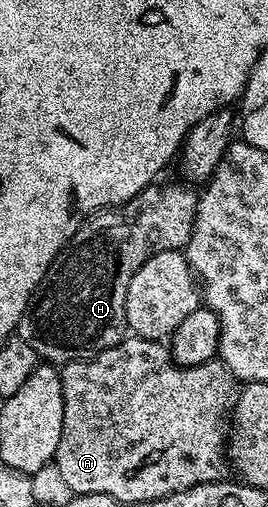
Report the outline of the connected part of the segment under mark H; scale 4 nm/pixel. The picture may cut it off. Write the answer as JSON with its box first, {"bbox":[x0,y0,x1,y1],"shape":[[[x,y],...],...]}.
{"bbox":[16,182,199,366],"shape":[[[155,182],[145,188],[136,198],[105,210],[99,210],[83,219],[76,234],[67,242],[62,253],[48,266],[38,289],[30,296],[28,306],[20,318],[16,334],[43,361],[61,366],[73,360],[87,360],[112,346],[116,346],[127,335],[124,298],[128,298],[128,282],[132,274],[148,262],[150,256],[164,250],[177,252],[185,249],[194,229],[198,209],[199,193],[185,183],[162,184]]]}

